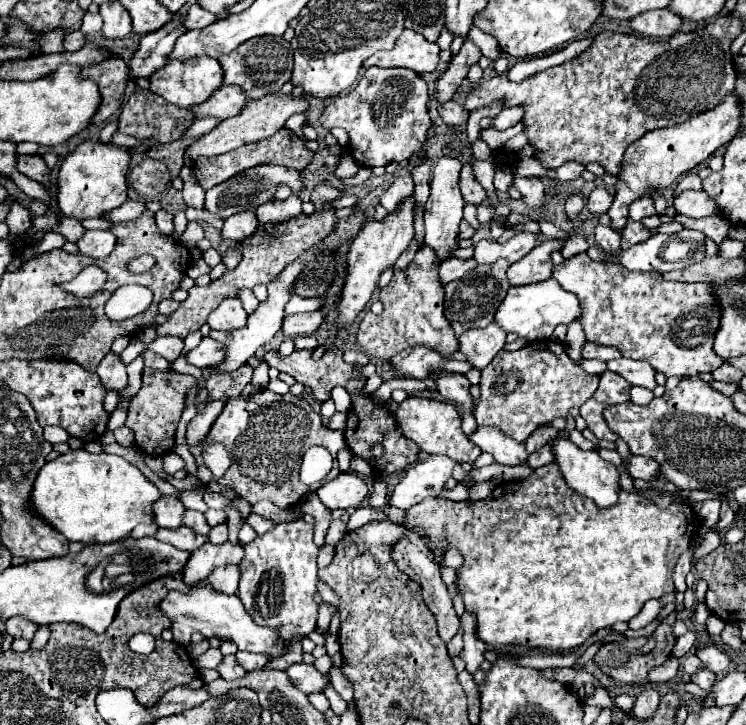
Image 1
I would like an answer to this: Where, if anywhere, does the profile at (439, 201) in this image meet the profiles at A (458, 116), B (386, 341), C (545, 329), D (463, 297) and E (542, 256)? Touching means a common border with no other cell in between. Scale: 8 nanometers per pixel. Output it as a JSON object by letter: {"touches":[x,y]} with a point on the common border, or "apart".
{"A":"apart","B":{"touches":[435,253]},"C":"apart","D":"apart","E":"apart"}

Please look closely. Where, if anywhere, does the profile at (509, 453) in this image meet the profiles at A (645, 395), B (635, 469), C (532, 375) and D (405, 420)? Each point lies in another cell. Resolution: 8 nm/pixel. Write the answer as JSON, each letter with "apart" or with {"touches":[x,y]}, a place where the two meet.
{"A":"apart","B":"apart","C":{"touches":[502,432]},"D":{"touches":[474,443]}}

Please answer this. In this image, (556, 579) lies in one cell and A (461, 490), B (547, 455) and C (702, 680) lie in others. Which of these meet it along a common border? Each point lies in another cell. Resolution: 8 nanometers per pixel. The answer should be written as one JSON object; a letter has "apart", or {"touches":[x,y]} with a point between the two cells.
{"A":{"touches":[452,498]},"B":{"touches":[545,464]},"C":"apart"}

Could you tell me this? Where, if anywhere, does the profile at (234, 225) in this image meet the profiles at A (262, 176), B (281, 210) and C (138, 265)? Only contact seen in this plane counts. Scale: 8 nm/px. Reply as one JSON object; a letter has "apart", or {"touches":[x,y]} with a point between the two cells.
{"A":{"touches":[240,211]},"B":{"touches":[256,217]},"C":"apart"}

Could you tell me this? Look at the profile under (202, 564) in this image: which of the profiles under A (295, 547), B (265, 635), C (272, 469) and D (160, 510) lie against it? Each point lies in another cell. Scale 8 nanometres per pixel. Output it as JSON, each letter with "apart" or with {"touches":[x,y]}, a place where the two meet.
{"A":{"touches":[243,554]},"B":{"touches":[195,582]},"C":"apart","D":"apart"}

